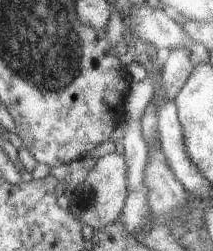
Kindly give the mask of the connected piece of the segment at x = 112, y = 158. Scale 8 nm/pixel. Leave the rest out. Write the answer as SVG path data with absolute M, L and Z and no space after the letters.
M120 151L91 161L90 164L86 180L69 196L67 210L83 223L83 227L95 230L120 218L128 198L128 167Z

